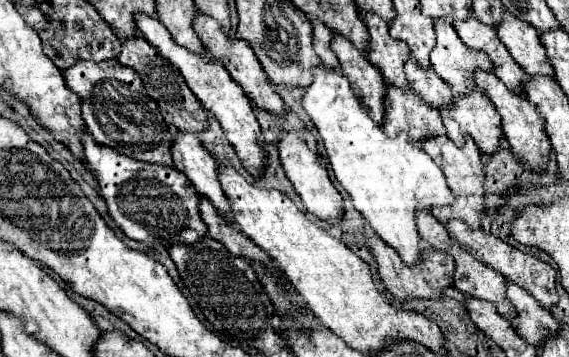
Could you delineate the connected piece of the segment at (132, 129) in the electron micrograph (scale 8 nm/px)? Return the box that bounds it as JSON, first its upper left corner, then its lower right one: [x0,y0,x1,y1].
[63,60,173,166]

